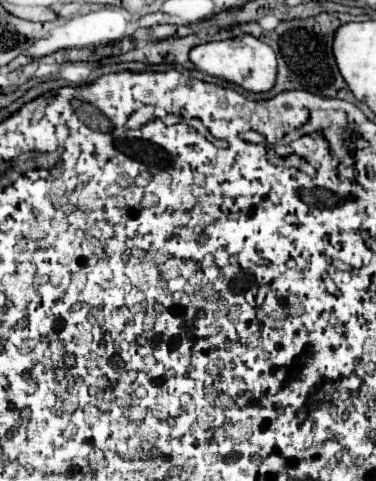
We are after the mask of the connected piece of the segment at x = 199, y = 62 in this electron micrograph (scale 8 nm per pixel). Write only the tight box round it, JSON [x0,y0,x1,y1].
[189,35,277,93]

